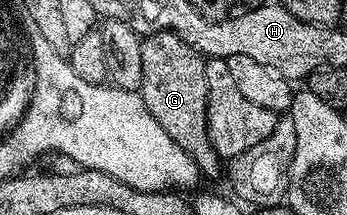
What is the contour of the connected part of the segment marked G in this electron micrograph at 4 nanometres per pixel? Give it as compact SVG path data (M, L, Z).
M171 33L145 35L142 39L142 81L139 93L144 99L146 109L150 109L150 117L170 133L170 137L198 165L201 176L205 180L221 178L222 160L214 149L208 132L208 90L206 89L206 59L194 48L188 47L178 36Z

